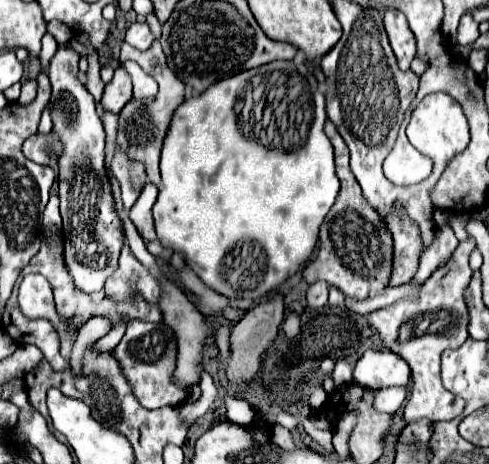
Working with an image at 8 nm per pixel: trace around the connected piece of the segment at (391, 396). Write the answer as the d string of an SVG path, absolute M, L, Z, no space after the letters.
M383 388L383 390L375 390L375 398L373 398L373 406L379 412L387 412L387 414L395 414L397 408L403 404L405 400L405 388Z

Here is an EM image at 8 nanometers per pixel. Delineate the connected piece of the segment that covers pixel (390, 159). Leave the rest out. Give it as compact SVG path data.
M409 118L403 120L395 146L383 162L383 172L393 184L415 184L423 180L423 176L431 174L431 160L421 156L407 140L407 122Z

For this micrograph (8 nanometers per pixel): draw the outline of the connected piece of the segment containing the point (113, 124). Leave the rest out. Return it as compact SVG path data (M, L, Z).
M105 112L103 114L103 126L105 126L105 132L107 132L107 144L115 142L115 136L117 136L117 116L111 114L111 112Z

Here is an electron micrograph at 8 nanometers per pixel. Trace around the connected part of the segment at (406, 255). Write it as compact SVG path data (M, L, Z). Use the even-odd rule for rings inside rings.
M395 202L395 214L387 218L387 226L393 234L395 248L391 286L401 286L407 284L419 268L423 240L419 238L419 226L415 226L415 222L411 222L407 214L403 214L403 206L399 206L399 202Z

